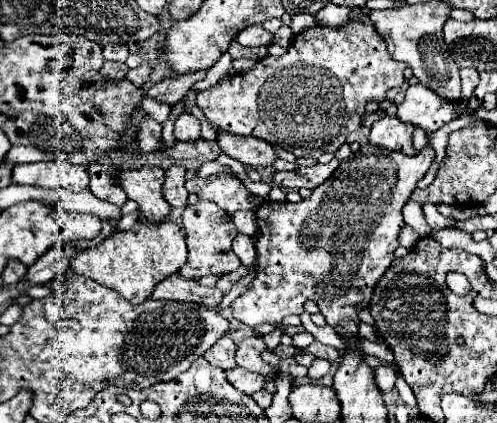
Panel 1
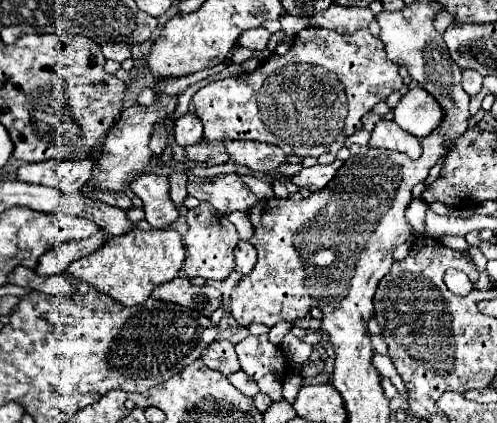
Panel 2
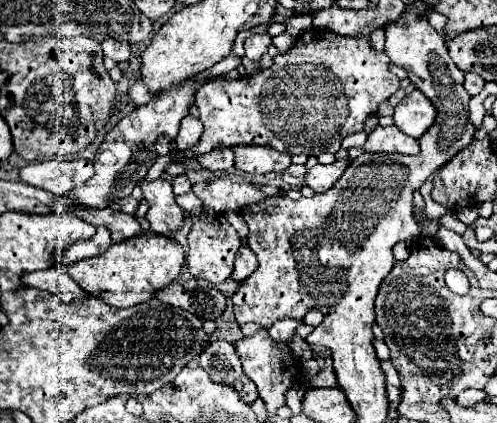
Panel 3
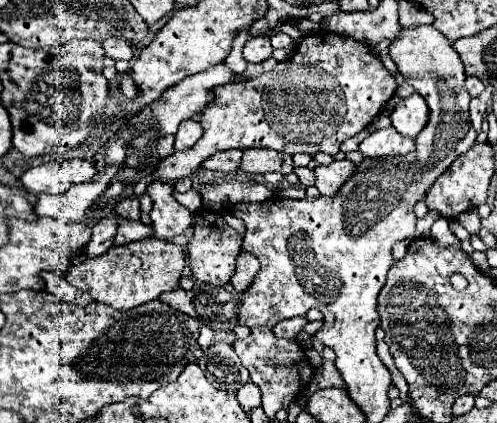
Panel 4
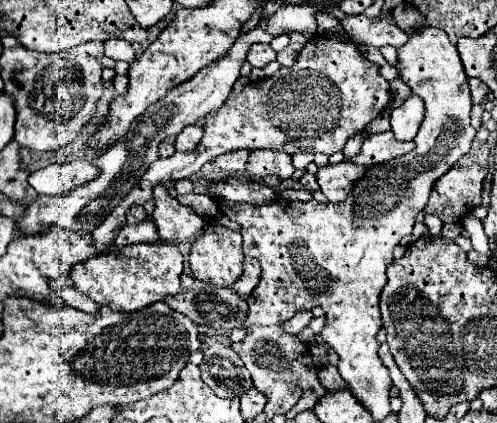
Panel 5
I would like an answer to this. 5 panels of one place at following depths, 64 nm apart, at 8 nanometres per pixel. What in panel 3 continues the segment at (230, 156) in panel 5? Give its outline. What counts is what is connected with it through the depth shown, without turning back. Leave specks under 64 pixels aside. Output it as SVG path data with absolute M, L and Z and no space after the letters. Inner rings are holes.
M220 146L208 152L208 156L200 156L198 162L202 164L202 168L208 168L208 170L228 170L234 166L234 154L232 154L232 148Z

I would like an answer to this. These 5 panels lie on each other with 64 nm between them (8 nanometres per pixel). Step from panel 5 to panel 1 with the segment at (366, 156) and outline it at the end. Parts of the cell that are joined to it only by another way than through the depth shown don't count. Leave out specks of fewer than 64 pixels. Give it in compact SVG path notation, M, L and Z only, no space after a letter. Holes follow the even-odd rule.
M384 116L376 120L370 128L370 144L396 150L404 154L416 154L412 148L412 124L404 124L402 120L396 120L394 116Z

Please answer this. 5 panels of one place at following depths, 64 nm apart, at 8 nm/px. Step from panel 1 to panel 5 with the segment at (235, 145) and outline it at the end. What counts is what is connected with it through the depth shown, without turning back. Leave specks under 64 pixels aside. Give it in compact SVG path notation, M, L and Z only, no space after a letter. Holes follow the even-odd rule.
M252 152L248 158L248 168L252 176L264 178L268 174L278 174L280 178L292 178L294 166L292 166L292 156L286 152Z

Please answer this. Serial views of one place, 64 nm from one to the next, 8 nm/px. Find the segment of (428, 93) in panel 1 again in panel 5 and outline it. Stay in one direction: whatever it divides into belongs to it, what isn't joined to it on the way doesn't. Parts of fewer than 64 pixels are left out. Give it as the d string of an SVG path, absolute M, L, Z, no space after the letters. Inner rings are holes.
M410 96L402 106L392 110L392 132L398 140L414 140L422 120L424 120L424 100Z

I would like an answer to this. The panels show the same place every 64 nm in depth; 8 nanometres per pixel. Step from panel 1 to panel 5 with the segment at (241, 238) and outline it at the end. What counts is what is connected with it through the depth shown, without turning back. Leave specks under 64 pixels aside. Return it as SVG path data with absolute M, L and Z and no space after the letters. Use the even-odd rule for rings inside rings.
M250 256L244 258L244 272L240 276L240 280L236 280L234 284L234 290L240 294L240 296L248 296L256 282L260 280L260 262L258 260L252 260Z

